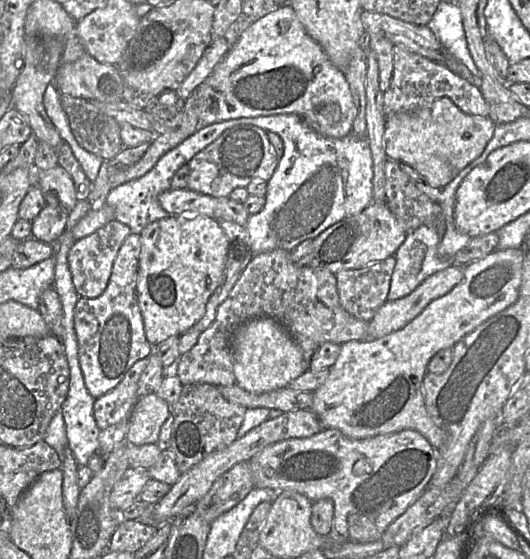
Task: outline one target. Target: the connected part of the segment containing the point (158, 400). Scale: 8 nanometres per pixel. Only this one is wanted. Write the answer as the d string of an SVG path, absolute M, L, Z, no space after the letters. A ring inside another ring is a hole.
M156 393L140 397L129 417L126 443L133 444L135 446L157 443L160 429L170 414L171 405Z

